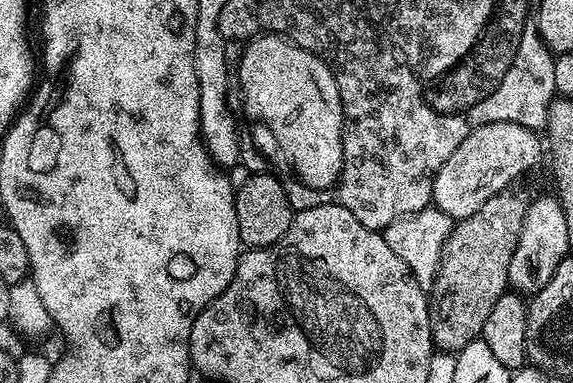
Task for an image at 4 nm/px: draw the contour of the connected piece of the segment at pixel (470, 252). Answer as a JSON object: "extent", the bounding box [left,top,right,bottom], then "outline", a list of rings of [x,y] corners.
{"extent":[428,189,531,352],"outline":[[[507,189],[488,197],[472,217],[457,220],[450,230],[442,258],[438,260],[438,276],[428,295],[430,328],[439,352],[460,352],[464,345],[479,338],[488,313],[492,313],[492,305],[507,294],[508,265],[512,265],[512,253],[516,253],[516,241],[531,200],[529,194],[514,190]]]}

